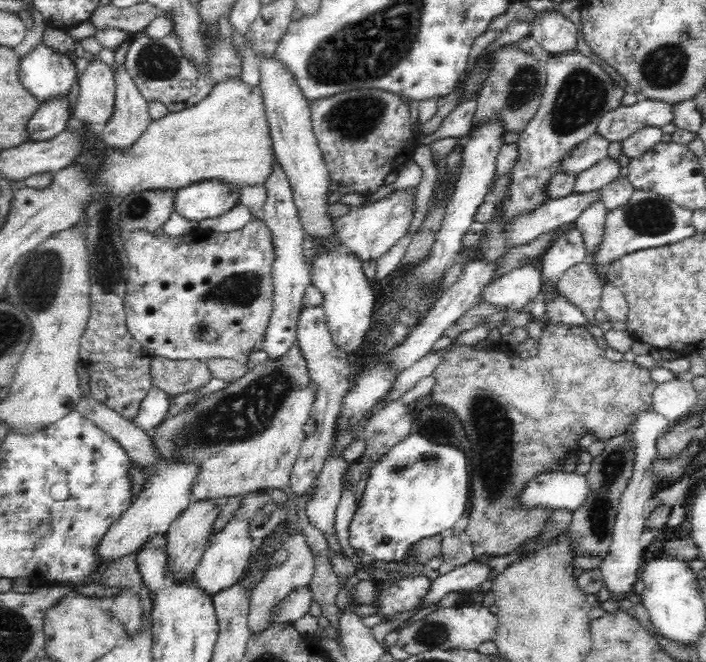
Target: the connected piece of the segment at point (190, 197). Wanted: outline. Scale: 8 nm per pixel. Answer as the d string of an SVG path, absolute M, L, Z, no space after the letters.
M205 180L178 189L172 210L182 218L202 224L207 218L218 218L238 204L240 189L226 182Z

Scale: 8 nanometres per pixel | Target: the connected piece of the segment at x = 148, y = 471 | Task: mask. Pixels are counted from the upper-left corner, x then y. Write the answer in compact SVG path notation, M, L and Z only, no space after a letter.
M91 394L86 398L81 397L75 408L83 417L89 418L98 428L118 440L120 446L130 457L130 463L135 466L135 472L145 474L143 486L138 490L133 504L125 514L122 514L121 518L118 518L118 521L110 526L98 545L99 559L112 562L118 560L119 557L142 549L149 538L166 536L169 526L173 524L174 520L180 514L184 514L186 508L190 508L192 485L200 474L200 463L166 461L166 458L156 450L154 439L151 438L150 433L138 429L132 421L126 420L103 402L98 402Z

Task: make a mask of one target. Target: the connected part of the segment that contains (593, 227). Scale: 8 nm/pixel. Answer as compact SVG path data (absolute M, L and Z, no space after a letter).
M598 198L592 204L588 204L574 222L575 227L582 234L582 239L584 239L587 256L592 256L594 248L601 244L604 235L605 216L608 211L605 204Z

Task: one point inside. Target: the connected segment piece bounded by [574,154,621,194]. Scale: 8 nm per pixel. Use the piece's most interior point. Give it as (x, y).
(605, 170)

